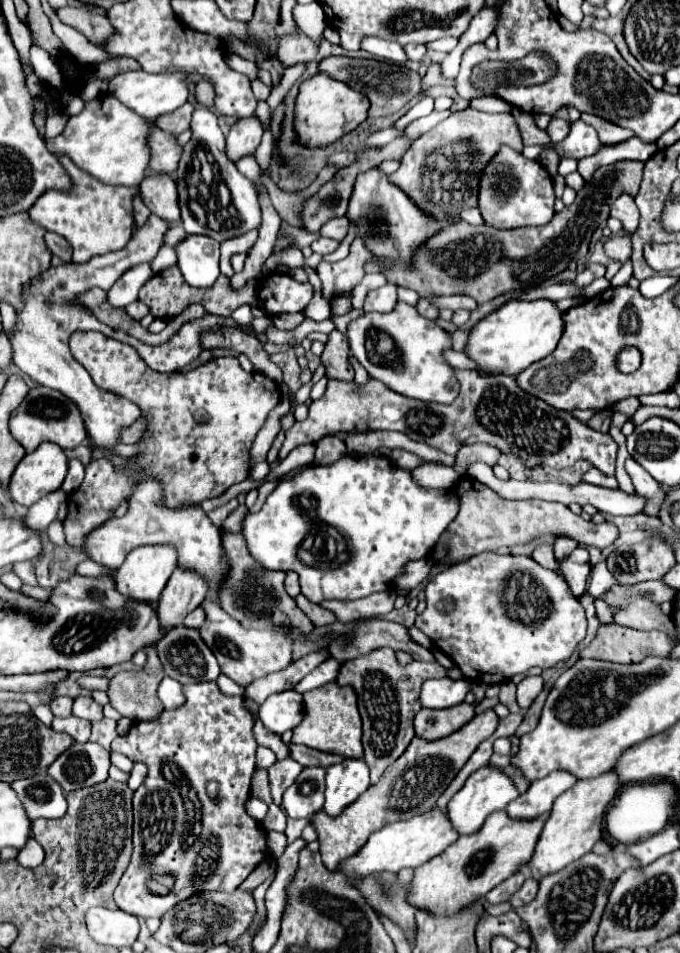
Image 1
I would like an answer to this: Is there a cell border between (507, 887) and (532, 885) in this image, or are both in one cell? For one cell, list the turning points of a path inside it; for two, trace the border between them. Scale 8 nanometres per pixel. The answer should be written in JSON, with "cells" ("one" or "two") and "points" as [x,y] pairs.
{"cells":"two","points":[[508,901],[508,899],[512,897],[512,895],[523,885],[523,882],[527,879],[527,876]]}

